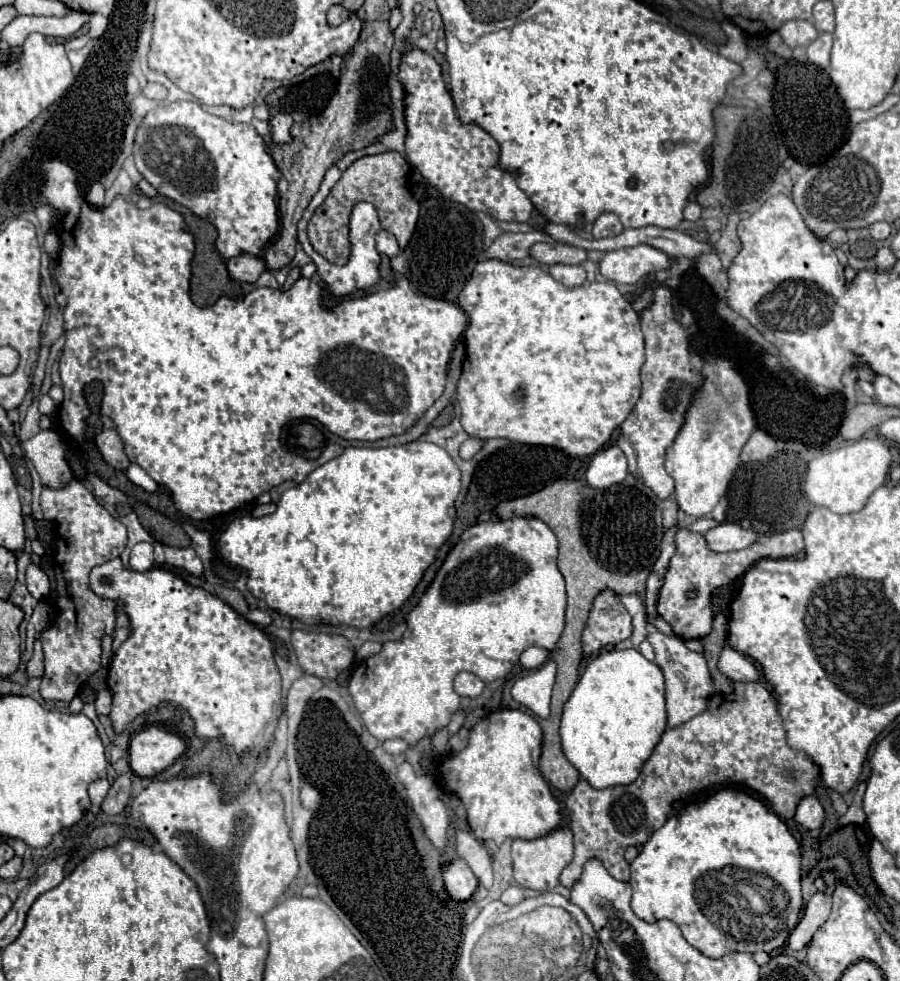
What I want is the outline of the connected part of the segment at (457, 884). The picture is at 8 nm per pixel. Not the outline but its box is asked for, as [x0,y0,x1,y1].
[442,858,478,900]

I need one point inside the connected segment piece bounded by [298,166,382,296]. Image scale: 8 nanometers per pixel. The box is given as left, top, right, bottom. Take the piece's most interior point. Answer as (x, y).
(361, 270)

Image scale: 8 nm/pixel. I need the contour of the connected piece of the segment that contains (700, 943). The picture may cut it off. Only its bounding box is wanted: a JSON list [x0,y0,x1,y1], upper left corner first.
[630,788,802,958]

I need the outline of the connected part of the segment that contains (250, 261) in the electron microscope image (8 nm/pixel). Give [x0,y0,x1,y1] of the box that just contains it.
[226,254,266,282]

